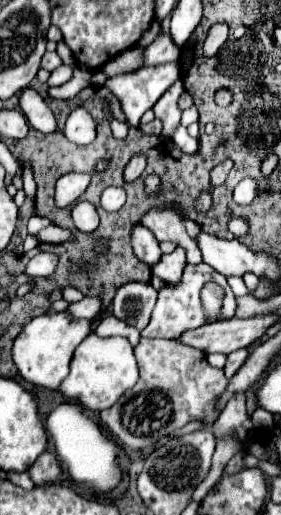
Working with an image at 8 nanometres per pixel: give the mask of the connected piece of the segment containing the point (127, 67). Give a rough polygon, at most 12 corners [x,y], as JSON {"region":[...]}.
{"region":[[131,48],[103,66],[109,78],[143,68],[145,48]]}

